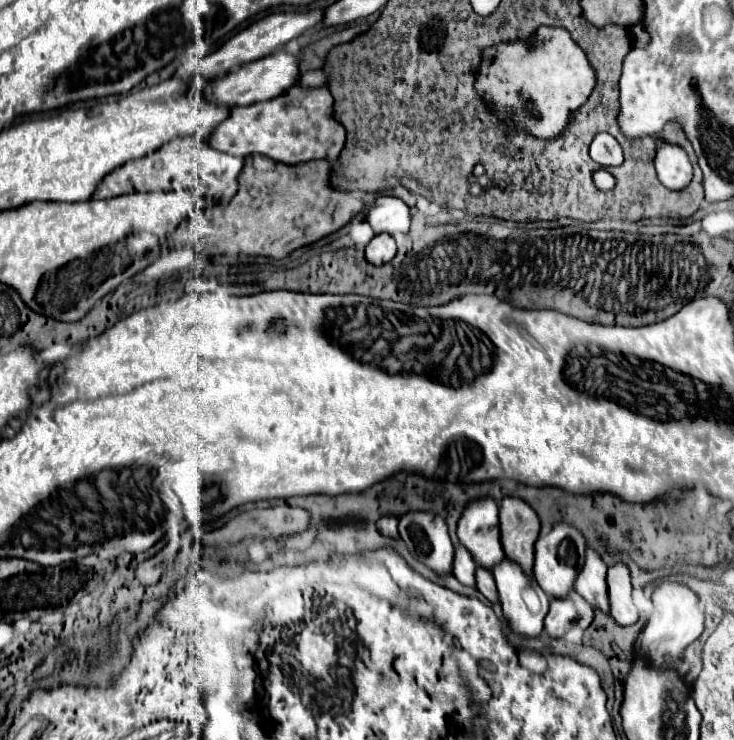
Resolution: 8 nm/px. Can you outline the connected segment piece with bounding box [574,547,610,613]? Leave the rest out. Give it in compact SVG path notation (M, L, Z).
M588 547L584 567L580 569L580 575L576 577L574 589L594 607L602 609L604 613L610 611L608 607L608 591L606 591L606 565L600 559L600 555Z

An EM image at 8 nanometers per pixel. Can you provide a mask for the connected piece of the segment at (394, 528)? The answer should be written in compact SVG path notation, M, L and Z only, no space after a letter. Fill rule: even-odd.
M382 515L376 521L376 527L386 537L394 537L394 539L398 537L398 517L394 517L394 515Z

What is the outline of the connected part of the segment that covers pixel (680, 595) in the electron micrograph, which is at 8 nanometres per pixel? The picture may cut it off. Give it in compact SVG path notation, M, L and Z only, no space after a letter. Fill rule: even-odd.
M662 581L662 585L656 585L654 593L652 593L652 603L654 603L654 611L652 611L638 643L644 651L648 651L650 659L656 665L660 665L660 663L664 663L666 655L682 657L684 649L702 635L704 613L698 607L696 593L688 585L674 583L674 581ZM688 637L690 637L690 641L688 641Z

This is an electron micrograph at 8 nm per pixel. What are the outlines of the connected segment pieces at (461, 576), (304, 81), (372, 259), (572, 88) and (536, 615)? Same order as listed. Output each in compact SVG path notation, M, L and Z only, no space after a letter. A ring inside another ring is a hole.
M456 545L454 549L454 561L452 561L452 573L456 575L456 579L464 585L474 587L474 573L476 573L476 561L474 557L468 553L466 547Z
M322 69L308 71L298 83L300 83L300 87L322 87L324 85L324 71Z
M388 233L376 235L368 245L366 245L366 261L372 265L382 265L388 263L396 255L396 241Z
M541 26L530 41L530 47L528 41L486 47L476 69L476 93L508 129L527 131L542 141L558 139L568 127L572 113L590 97L596 77L583 50L578 49L564 28ZM526 103L536 105L540 119L528 115Z
M502 559L502 563L498 563L496 567L492 567L492 575L498 587L498 595L500 595L500 603L504 609L506 619L510 621L512 629L520 635L526 637L538 637L542 631L542 621L548 613L548 595L540 589L540 585L534 581L534 577L524 575L524 571L518 567L518 563L512 563L512 559Z

